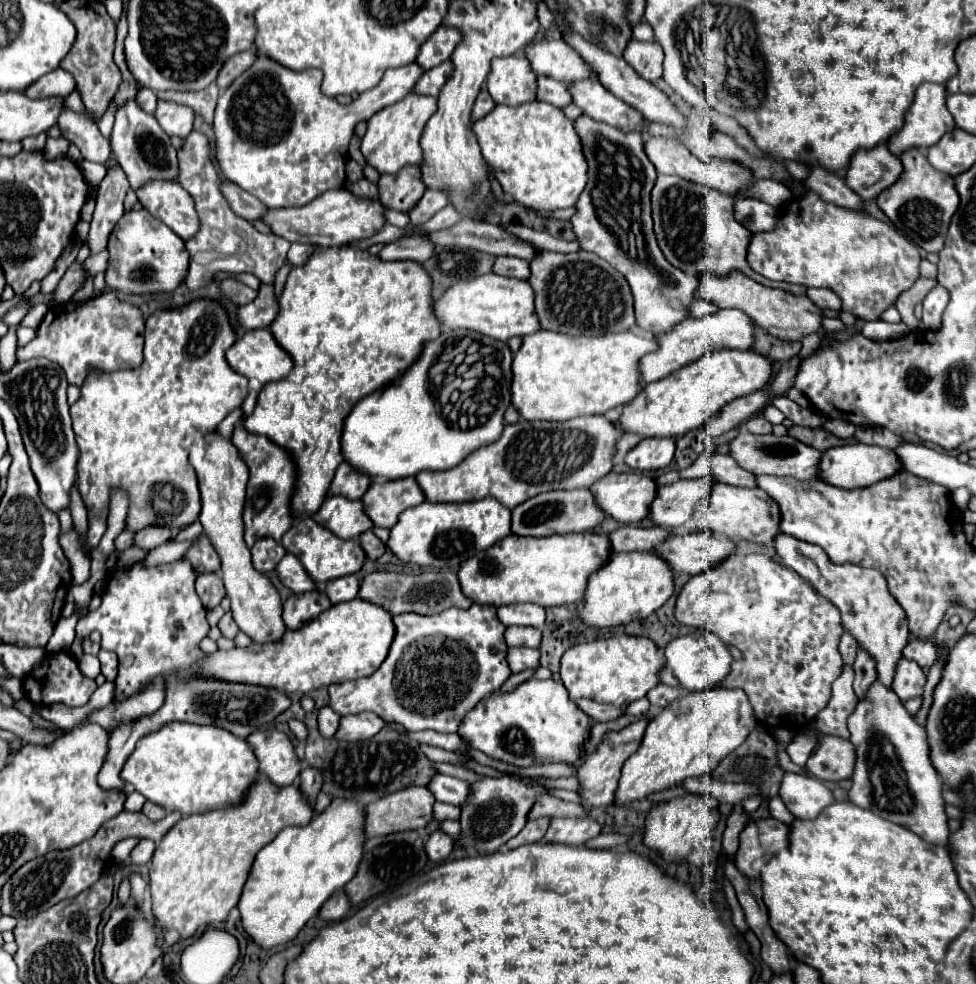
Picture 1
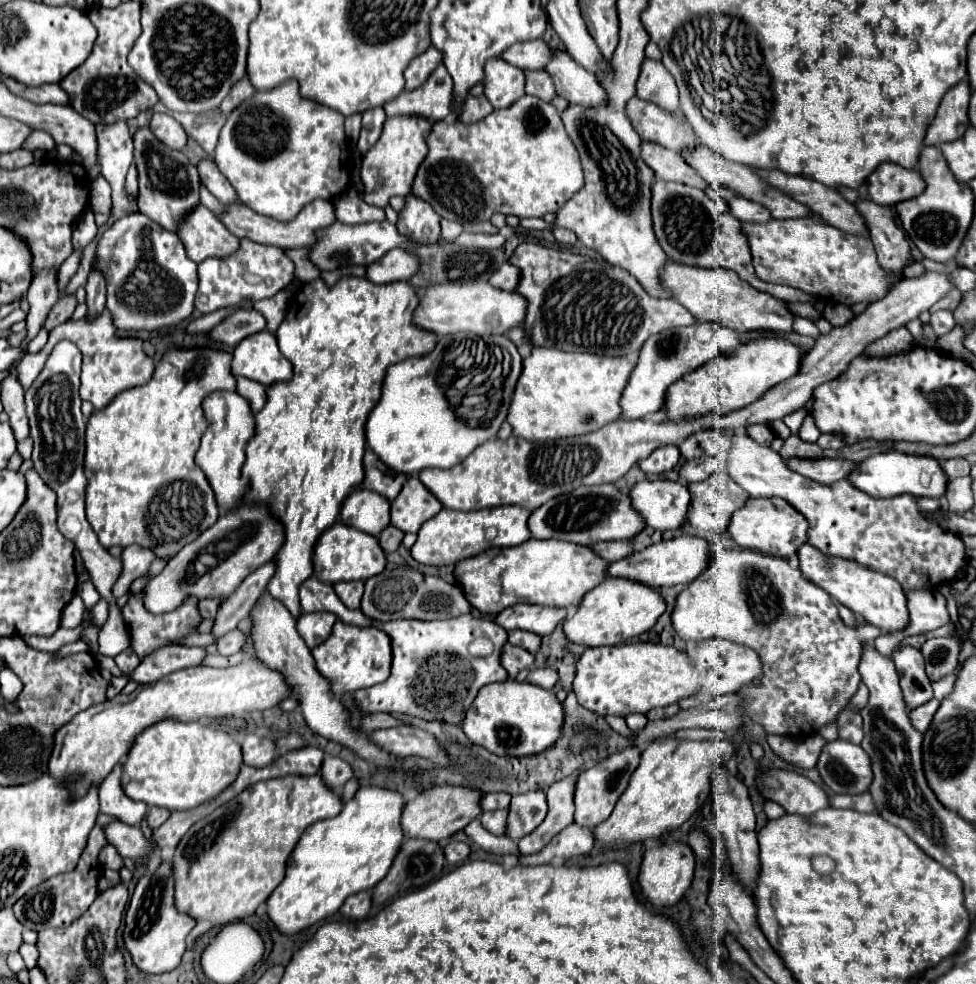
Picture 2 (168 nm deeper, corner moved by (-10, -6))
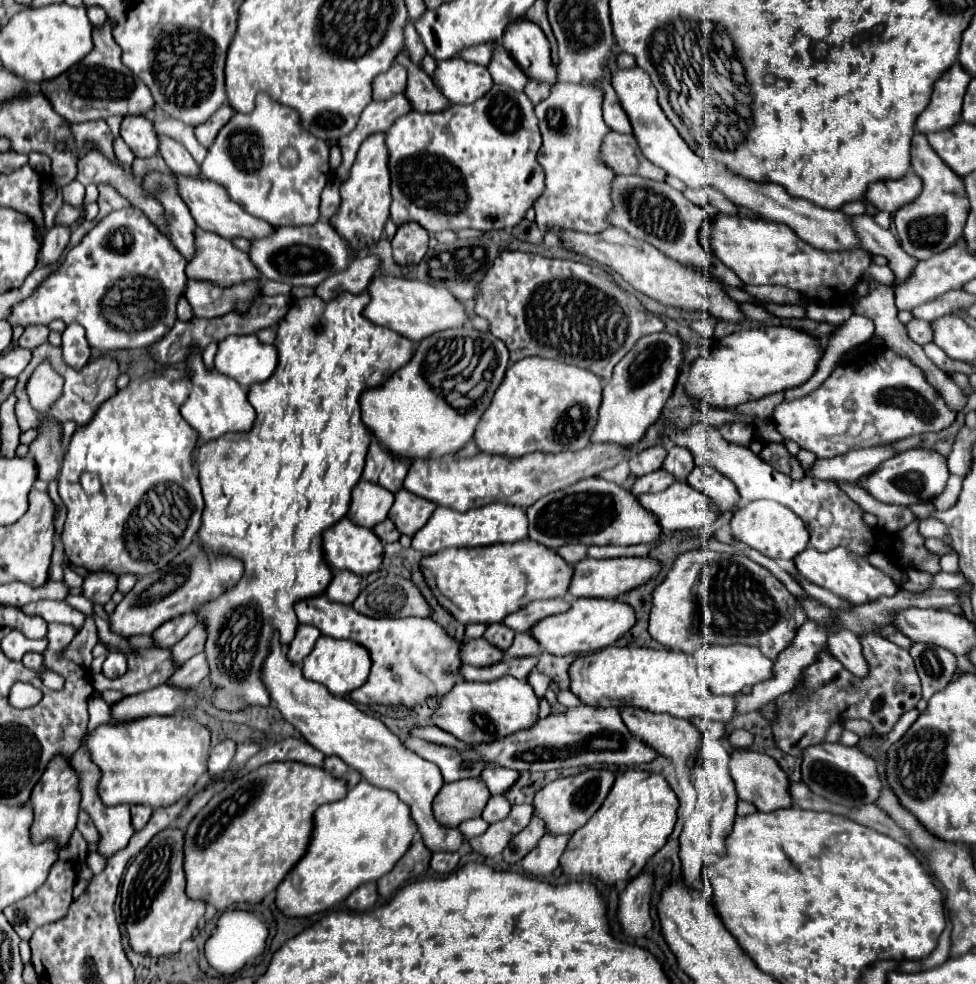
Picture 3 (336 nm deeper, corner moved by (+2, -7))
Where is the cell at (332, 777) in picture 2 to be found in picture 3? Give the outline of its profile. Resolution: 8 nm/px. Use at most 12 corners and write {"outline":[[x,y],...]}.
{"outline":[[326,756],[324,766],[328,774],[344,778],[348,766],[338,756]]}

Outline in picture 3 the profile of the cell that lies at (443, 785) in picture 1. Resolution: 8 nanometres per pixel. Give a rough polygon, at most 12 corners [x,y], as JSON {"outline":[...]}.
{"outline":[[492,794],[482,818],[488,824],[508,814],[510,802],[504,796]]}

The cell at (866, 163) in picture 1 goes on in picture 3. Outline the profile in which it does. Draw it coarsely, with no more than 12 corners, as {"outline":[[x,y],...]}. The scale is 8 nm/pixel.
{"outline":[[914,172],[900,180],[872,182],[866,200],[896,212],[922,192]]}

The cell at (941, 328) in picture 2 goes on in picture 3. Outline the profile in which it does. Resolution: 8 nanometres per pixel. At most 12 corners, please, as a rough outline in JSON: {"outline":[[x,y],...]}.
{"outline":[[918,318],[906,324],[908,336],[920,346],[932,342],[932,324]]}

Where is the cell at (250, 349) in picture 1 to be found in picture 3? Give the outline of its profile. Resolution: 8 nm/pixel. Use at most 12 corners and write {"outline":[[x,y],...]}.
{"outline":[[254,334],[218,344],[220,374],[248,388],[274,374],[278,352]]}

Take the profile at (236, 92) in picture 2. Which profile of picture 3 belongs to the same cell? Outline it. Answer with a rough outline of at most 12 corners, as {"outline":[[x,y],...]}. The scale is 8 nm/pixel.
{"outline":[[226,102],[204,124],[196,126],[196,138],[208,148],[216,132],[232,118]]}

